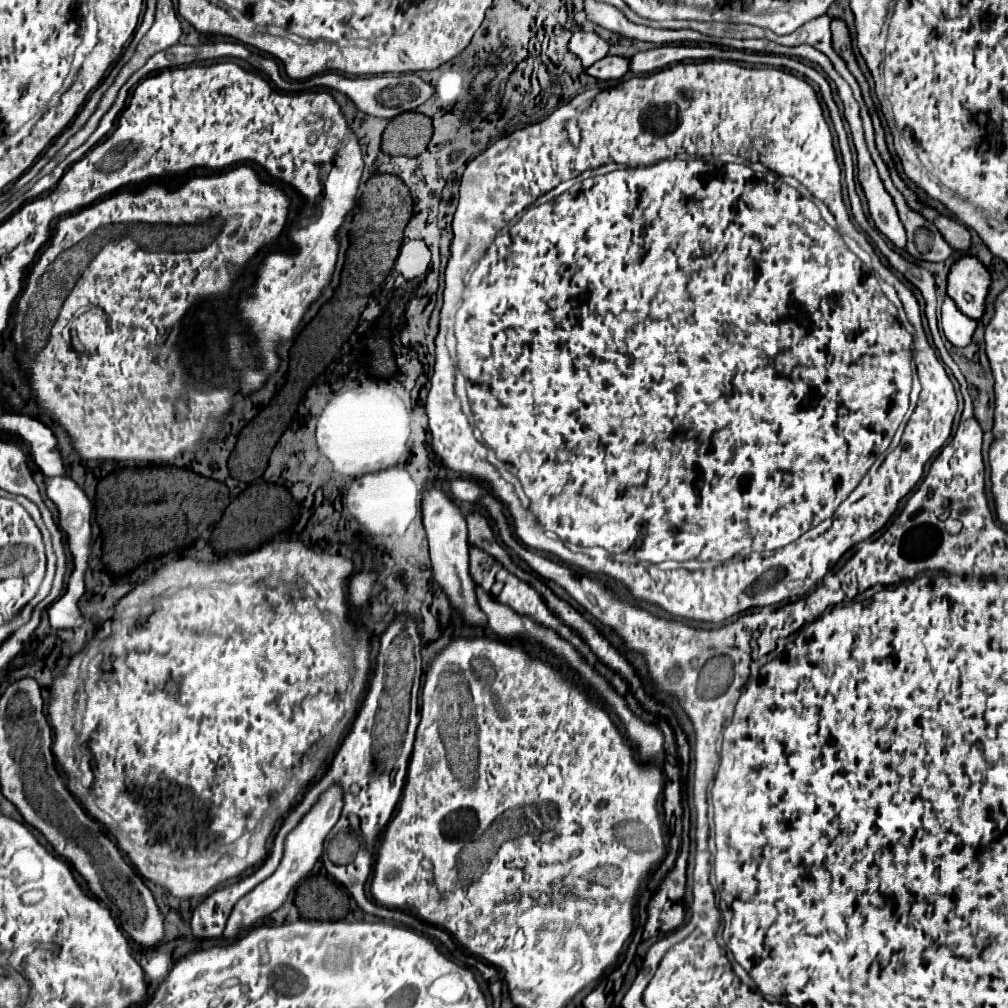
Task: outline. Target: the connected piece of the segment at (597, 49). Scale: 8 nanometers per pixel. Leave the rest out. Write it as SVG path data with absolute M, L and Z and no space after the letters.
M576 31L568 43L568 51L578 55L582 65L588 67L596 63L598 59L608 55L608 43L598 37L596 33L586 33L586 31Z

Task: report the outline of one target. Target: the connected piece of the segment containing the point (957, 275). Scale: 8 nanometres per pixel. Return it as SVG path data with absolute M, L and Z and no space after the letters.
M972 255L958 259L948 275L948 297L970 319L980 319L986 311L986 295L992 277Z

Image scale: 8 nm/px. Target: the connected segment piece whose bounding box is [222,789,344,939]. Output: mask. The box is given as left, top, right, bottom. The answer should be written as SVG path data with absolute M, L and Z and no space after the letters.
M328 789L328 793L324 793L324 797L320 797L320 801L304 815L304 819L300 821L300 825L286 837L286 847L284 847L284 857L282 863L278 865L278 869L274 871L274 875L270 875L266 881L262 881L260 885L256 885L248 895L244 895L238 905L232 909L226 929L222 933L224 939L234 939L242 929L250 927L254 921L268 917L270 913L274 913L276 909L280 909L290 891L312 871L312 867L316 865L316 861L322 855L322 843L326 839L326 835L330 833L330 829L336 825L340 811L342 811L342 797L340 797L340 789Z

